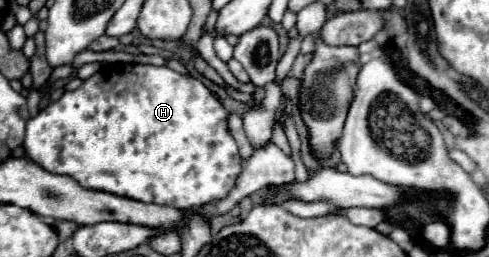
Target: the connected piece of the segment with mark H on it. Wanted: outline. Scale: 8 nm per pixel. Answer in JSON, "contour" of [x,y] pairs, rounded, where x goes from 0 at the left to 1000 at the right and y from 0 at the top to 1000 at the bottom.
{"contour":[[[231,249],[223,257],[223,296],[219,280],[198,280],[194,296],[178,304],[157,350],[149,358],[133,358],[117,397],[104,397],[96,420],[88,420],[72,459],[63,459],[55,475],[55,529],[47,553],[47,584],[51,599],[80,638],[84,654],[108,669],[108,677],[129,677],[129,685],[145,685],[153,708],[162,708],[174,732],[186,739],[215,739],[239,763],[260,763],[284,786],[313,786],[313,794],[337,794],[337,802],[354,802],[366,817],[382,817],[395,802],[415,802],[423,786],[448,778],[456,770],[485,700],[485,677],[493,669],[493,630],[497,615],[489,607],[485,584],[485,553],[468,514],[468,482],[464,482],[464,428],[452,412],[452,397],[431,366],[431,350],[403,304],[387,296],[387,288],[366,288],[342,257],[301,257],[301,249]]]}

